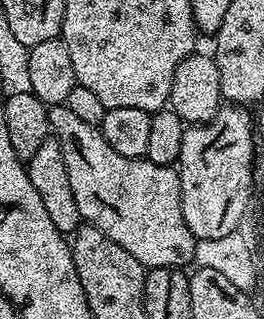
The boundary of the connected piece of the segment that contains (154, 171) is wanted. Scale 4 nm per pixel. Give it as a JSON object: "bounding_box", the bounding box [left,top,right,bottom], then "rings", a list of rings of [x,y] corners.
{"bounding_box":[50,105,195,268],"rings":[[[64,105],[50,107],[50,130],[53,138],[60,141],[64,152],[64,166],[68,169],[68,182],[72,184],[72,197],[76,197],[76,209],[80,209],[83,220],[89,226],[100,229],[104,237],[116,241],[120,249],[128,249],[136,261],[146,268],[181,267],[194,263],[195,237],[184,225],[184,213],[180,201],[180,177],[173,166],[156,165],[145,157],[133,159],[120,157],[108,141],[104,141],[101,130],[80,121],[72,114],[72,109]]]}

